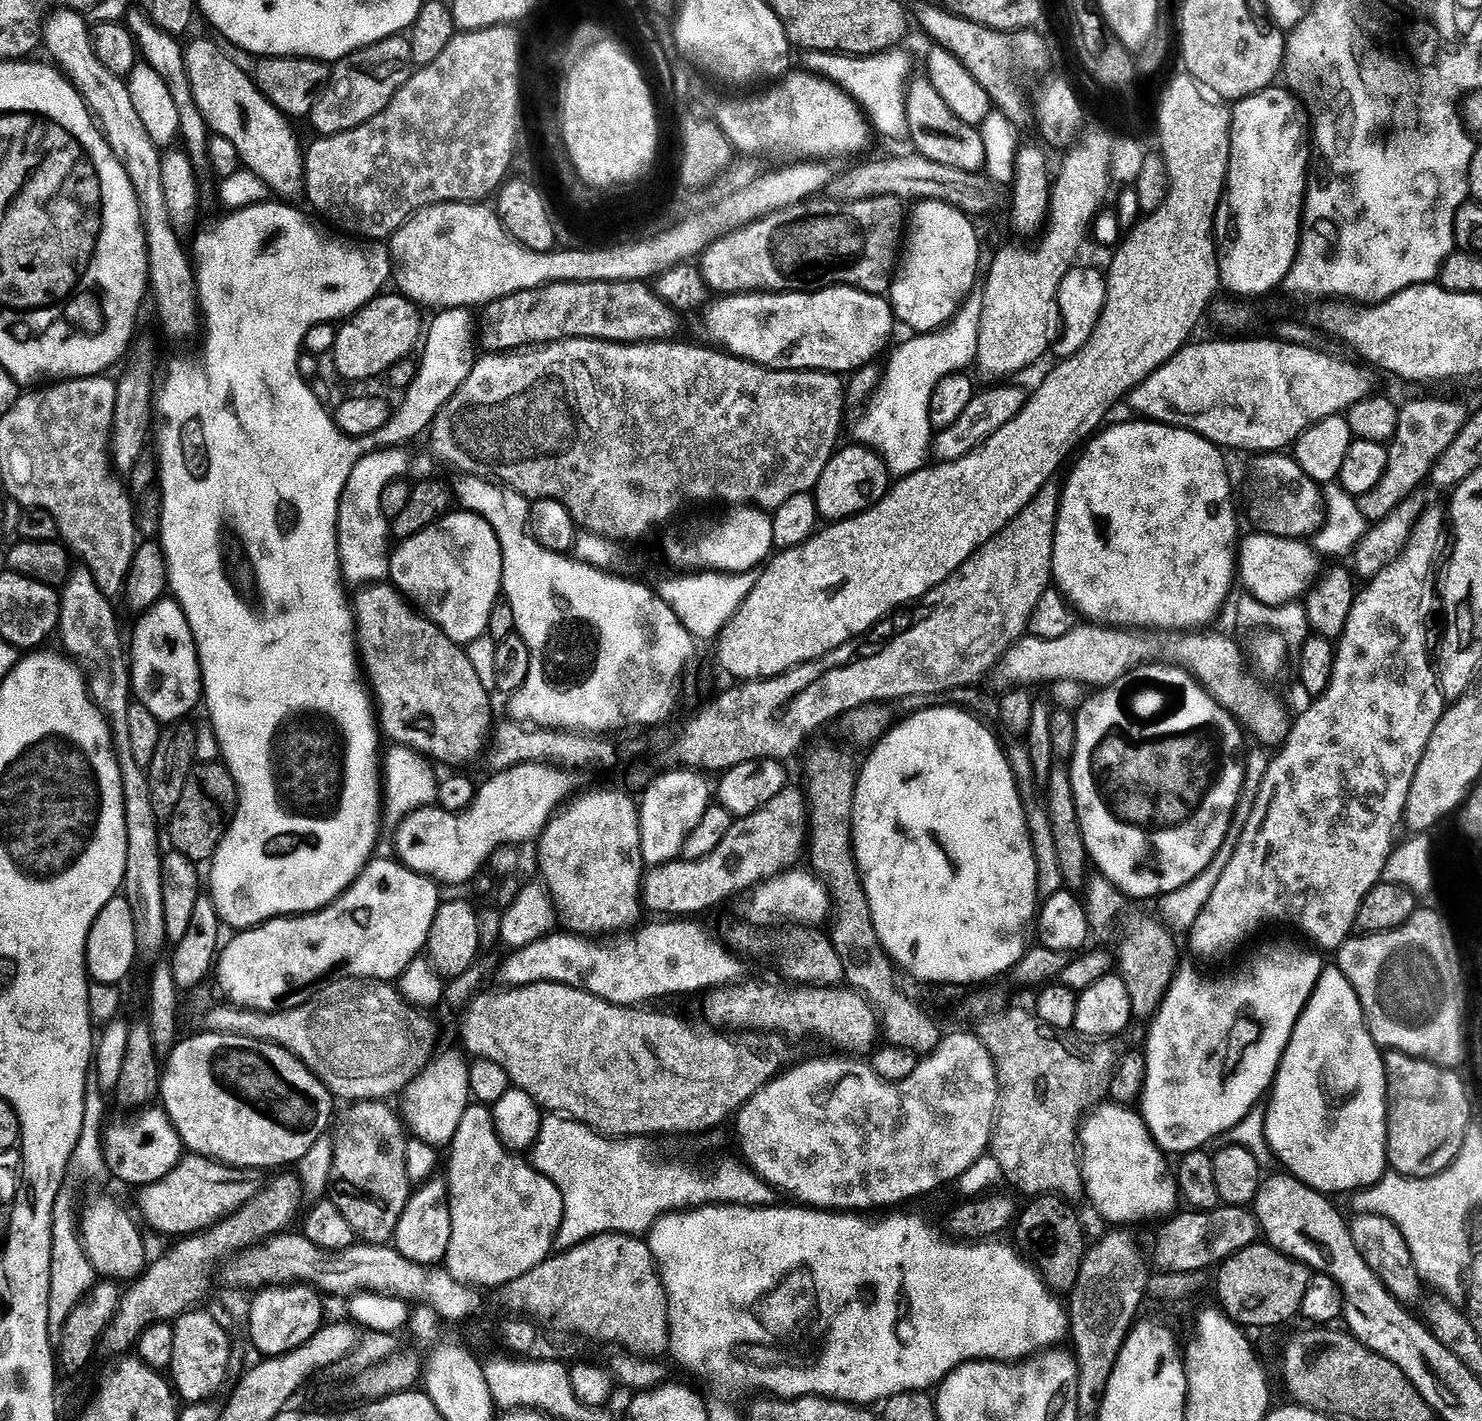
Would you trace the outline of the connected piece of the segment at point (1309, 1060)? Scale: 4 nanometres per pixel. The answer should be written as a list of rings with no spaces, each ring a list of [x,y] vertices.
[[[1336,966],[1325,967],[1321,972],[1315,992],[1296,1021],[1296,1029],[1292,1031],[1292,1040],[1280,1060],[1267,1104],[1264,1132],[1268,1135],[1269,1146],[1288,1167],[1285,1169],[1315,1192],[1352,1194],[1371,1188],[1385,1176],[1389,1162],[1386,1155],[1388,1080],[1384,1058],[1368,1032],[1363,1008],[1351,982]]]

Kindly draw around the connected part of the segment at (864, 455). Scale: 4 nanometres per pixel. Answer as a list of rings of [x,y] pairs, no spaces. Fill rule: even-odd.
[[[865,446],[853,447],[841,447],[833,452],[814,489],[816,508],[825,516],[825,521],[839,522],[849,520],[851,516],[859,516],[860,513],[873,508],[890,491],[888,467],[880,453]]]

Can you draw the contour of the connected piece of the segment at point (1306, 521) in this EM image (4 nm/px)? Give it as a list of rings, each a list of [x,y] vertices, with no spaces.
[[[1264,454],[1260,465],[1248,476],[1248,501],[1244,512],[1257,533],[1265,536],[1287,536],[1290,540],[1303,541],[1304,536],[1315,537],[1324,527],[1326,511],[1320,497],[1321,485],[1302,470],[1302,466],[1288,454]]]

